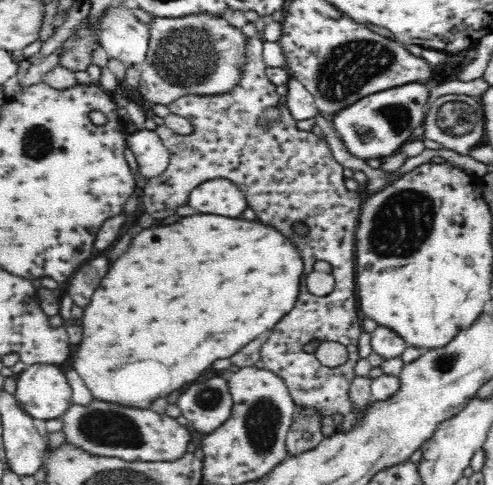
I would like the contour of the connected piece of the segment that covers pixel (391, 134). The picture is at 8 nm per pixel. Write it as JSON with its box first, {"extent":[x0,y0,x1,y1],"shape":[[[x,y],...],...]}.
{"extent":[332,84,430,160],"shape":[[[408,84],[366,96],[358,103],[336,112],[332,127],[350,155],[362,160],[384,160],[400,152],[414,137],[414,130],[422,127],[427,114],[430,89],[426,85]]]}

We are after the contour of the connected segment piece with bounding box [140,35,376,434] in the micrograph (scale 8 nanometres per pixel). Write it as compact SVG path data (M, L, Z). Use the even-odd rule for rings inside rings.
M254 36L245 42L245 63L239 68L238 84L234 85L230 92L216 96L188 95L178 98L168 107L172 114L185 118L192 125L192 132L186 136L175 135L164 128L159 130L159 138L168 149L169 166L160 176L154 176L145 184L145 189L140 194L144 210L152 218L162 220L166 216L172 216L174 208L180 204L186 204L188 194L200 183L216 177L224 177L232 180L244 193L248 206L256 213L260 222L266 222L278 228L292 242L298 242L296 246L304 257L304 276L314 272L322 263L330 266L332 276L335 278L335 287L326 296L316 296L306 286L305 277L300 284L300 294L294 308L288 315L282 317L282 322L272 330L270 338L262 346L261 360L267 370L274 372L282 378L288 387L293 401L298 410L310 410L310 408L324 420L332 420L334 414L342 416L340 423L335 424L337 432L352 432L360 418L366 416L366 412L376 404L376 400L370 400L364 406L356 407L356 403L350 397L350 384L356 378L355 369L360 358L360 336L365 332L363 328L363 315L359 310L357 280L356 277L356 251L355 237L359 224L362 196L356 191L348 191L344 187L345 174L343 167L338 164L326 141L310 132L298 130L297 122L292 119L290 112L284 104L280 104L276 87L270 83L266 76L266 61L264 61L263 41ZM274 108L280 112L280 118L274 122L273 128L259 124L266 110ZM294 224L305 224L308 227L304 236L298 236ZM309 342L337 342L346 347L349 358L339 368L324 366L316 355L302 354L301 347Z

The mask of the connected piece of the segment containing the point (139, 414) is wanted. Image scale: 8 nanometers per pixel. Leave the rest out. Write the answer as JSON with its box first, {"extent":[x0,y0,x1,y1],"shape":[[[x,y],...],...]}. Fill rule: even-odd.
{"extent":[61,399,192,462],"shape":[[[98,399],[89,406],[72,404],[61,419],[68,443],[74,443],[93,455],[115,456],[130,462],[180,460],[192,442],[188,427],[179,424],[173,417],[160,415],[151,409],[126,408]]]}

